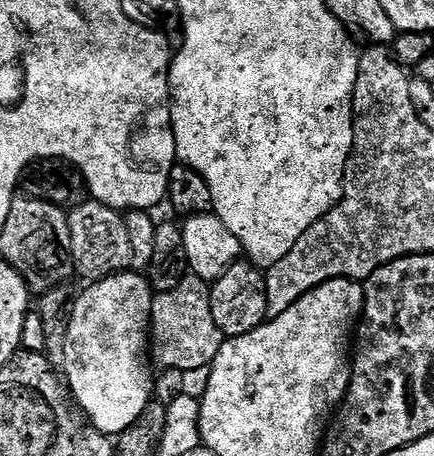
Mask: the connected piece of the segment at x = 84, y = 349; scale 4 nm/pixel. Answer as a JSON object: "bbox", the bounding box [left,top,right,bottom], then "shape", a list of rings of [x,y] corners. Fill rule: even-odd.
{"bbox":[61,270,153,437],"shape":[[[135,270],[119,272],[115,276],[106,276],[103,280],[94,281],[90,286],[78,293],[75,305],[73,306],[73,314],[71,321],[67,324],[67,341],[65,342],[65,354],[61,365],[62,371],[65,373],[65,384],[69,389],[70,395],[73,397],[74,403],[78,404],[83,415],[87,417],[89,423],[99,432],[106,432],[108,436],[118,437],[120,432],[124,432],[129,426],[133,426],[133,422],[137,422],[141,410],[145,410],[145,406],[152,403],[153,400],[153,372],[147,369],[149,365],[149,333],[151,331],[151,302],[153,299],[153,288],[147,285],[146,275],[140,274]]]}

